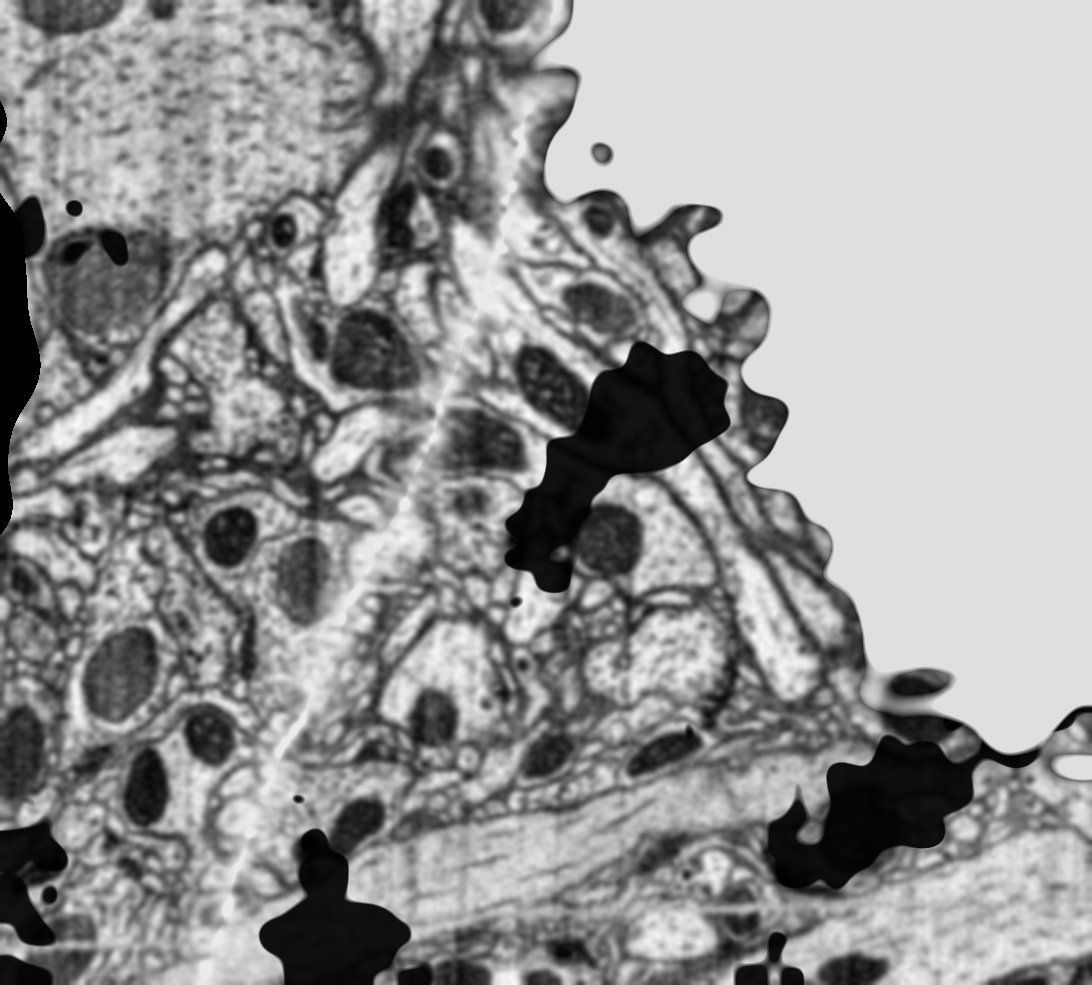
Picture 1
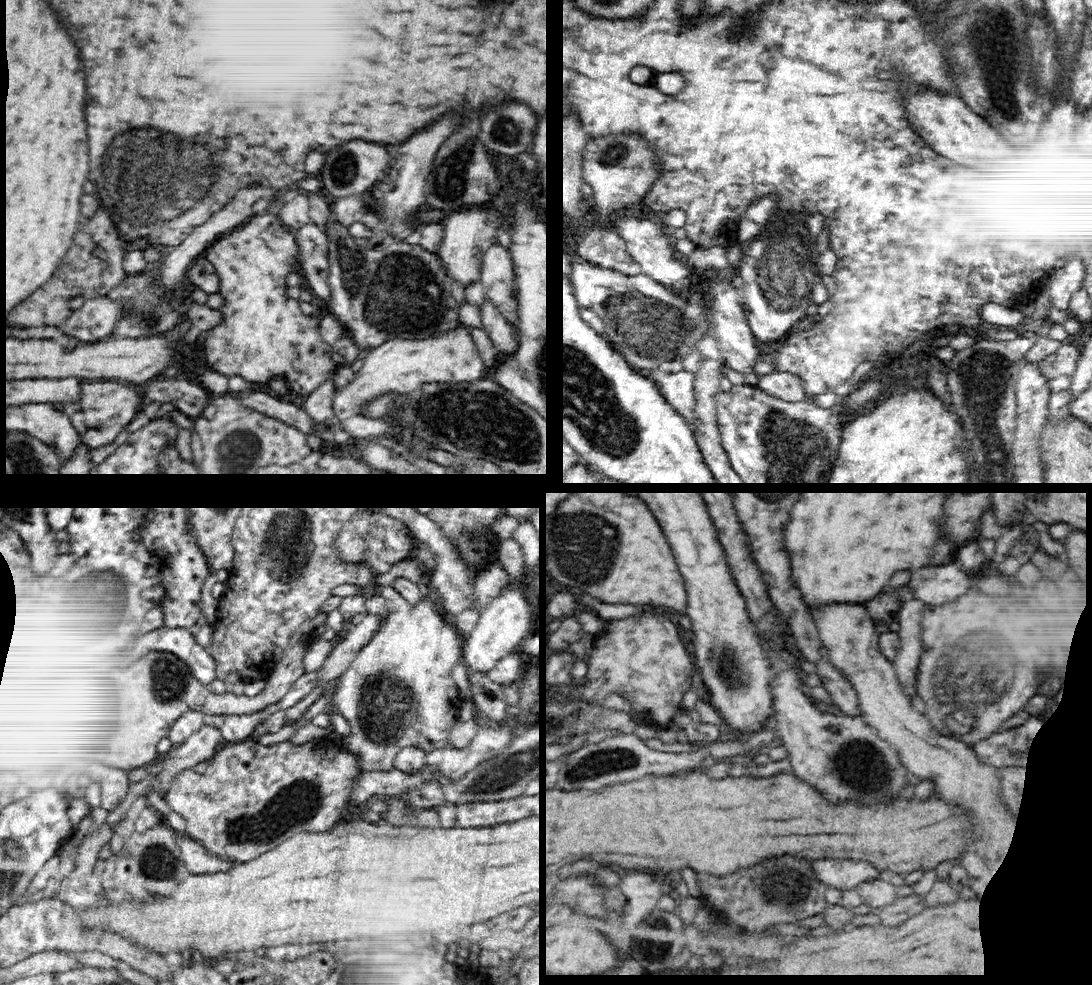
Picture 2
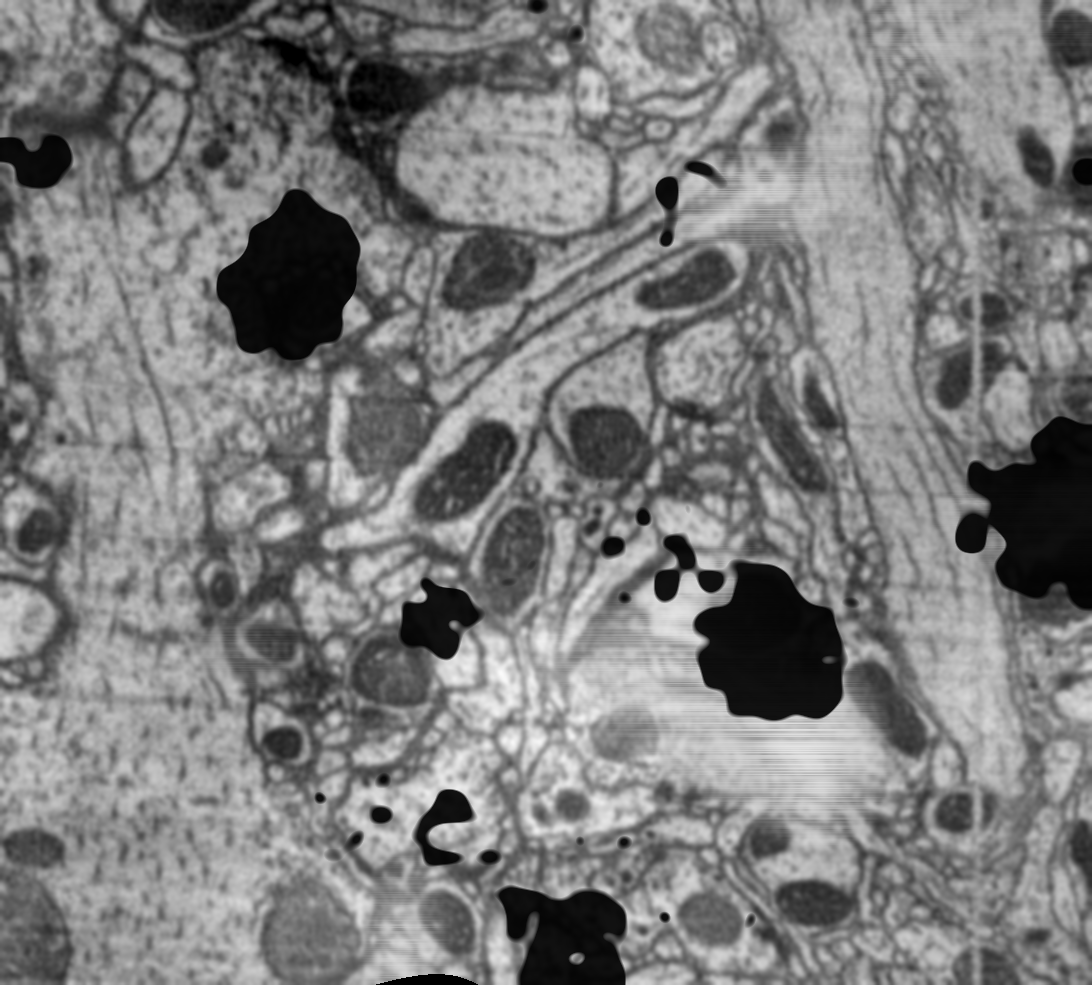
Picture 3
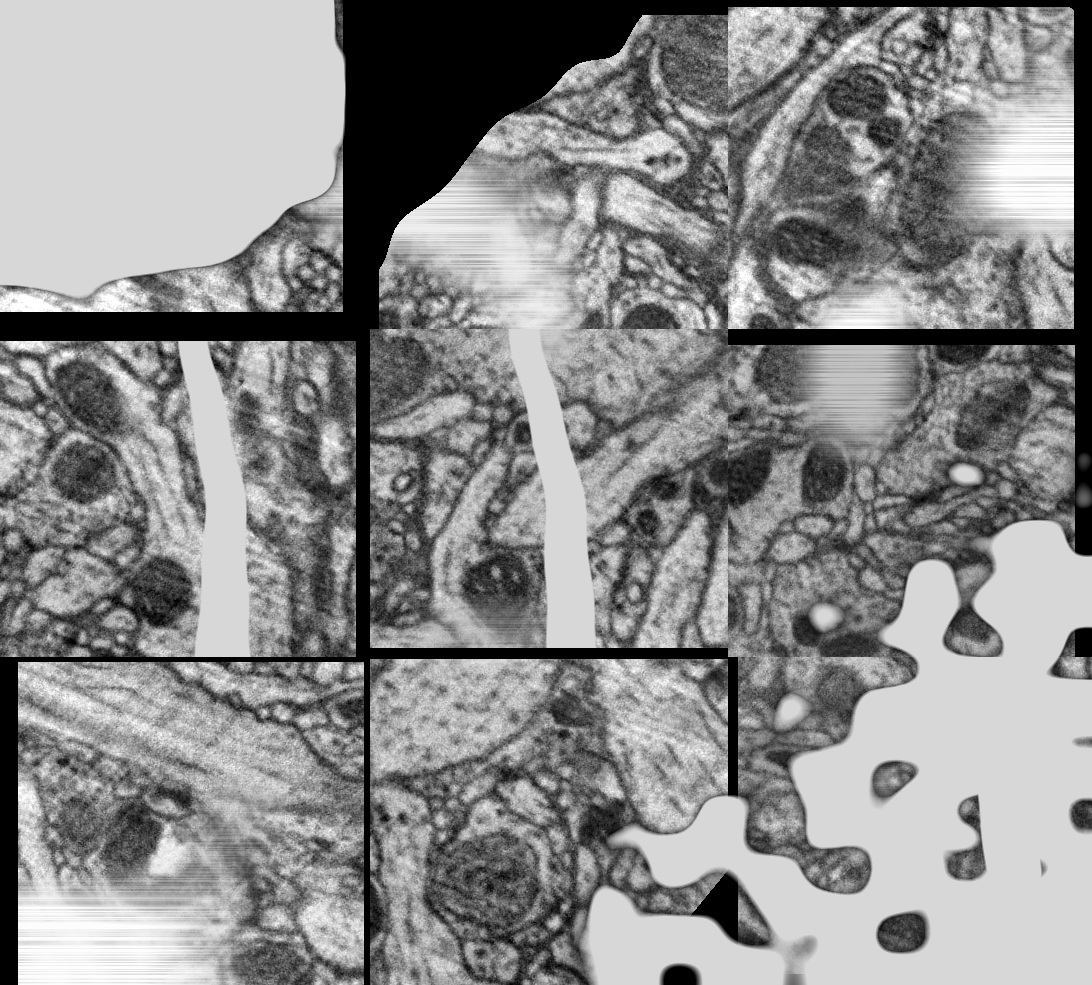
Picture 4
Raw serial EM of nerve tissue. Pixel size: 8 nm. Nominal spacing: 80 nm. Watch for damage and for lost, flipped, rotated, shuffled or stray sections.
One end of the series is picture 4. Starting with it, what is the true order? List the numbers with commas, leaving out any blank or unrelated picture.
4, 1, 2, 3

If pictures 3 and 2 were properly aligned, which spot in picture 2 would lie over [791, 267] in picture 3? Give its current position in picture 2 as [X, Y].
[727, 757]

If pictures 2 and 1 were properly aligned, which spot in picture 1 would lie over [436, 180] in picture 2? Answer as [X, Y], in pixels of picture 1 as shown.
[378, 233]

